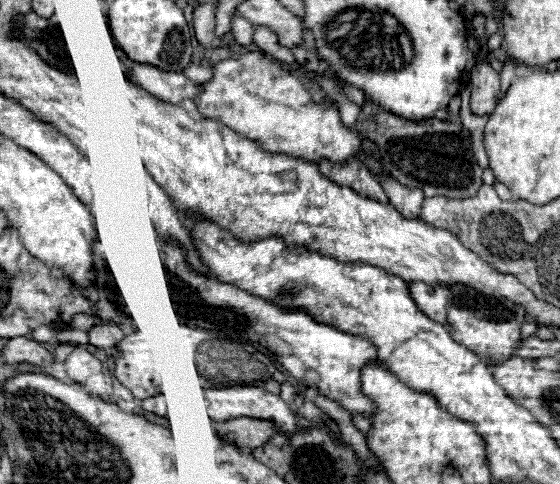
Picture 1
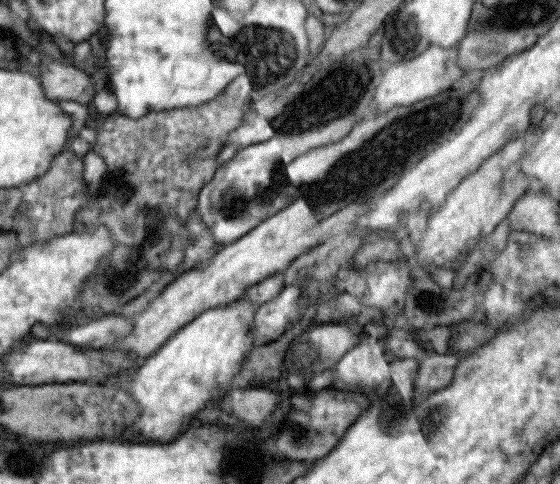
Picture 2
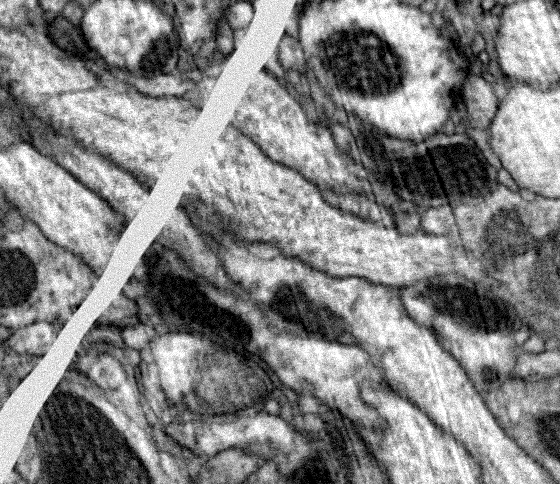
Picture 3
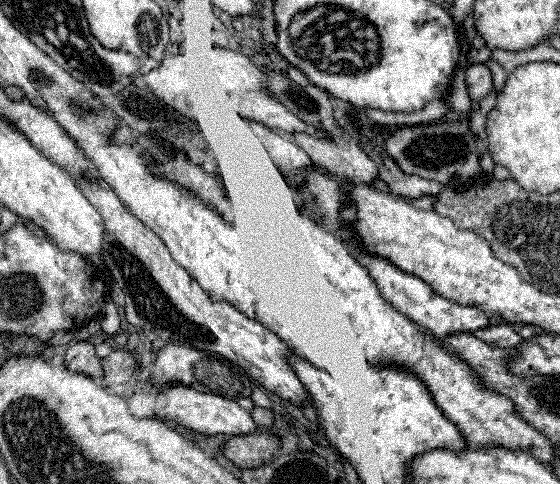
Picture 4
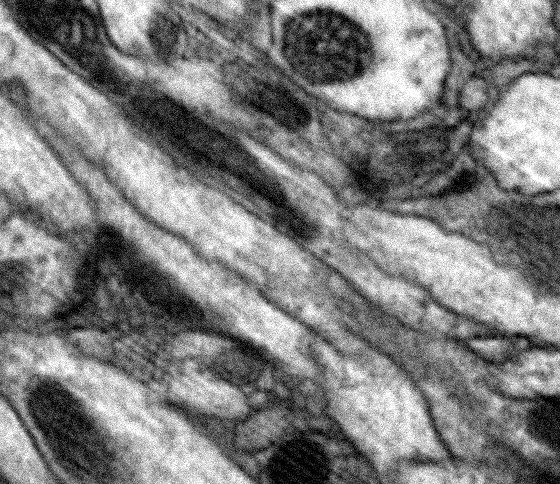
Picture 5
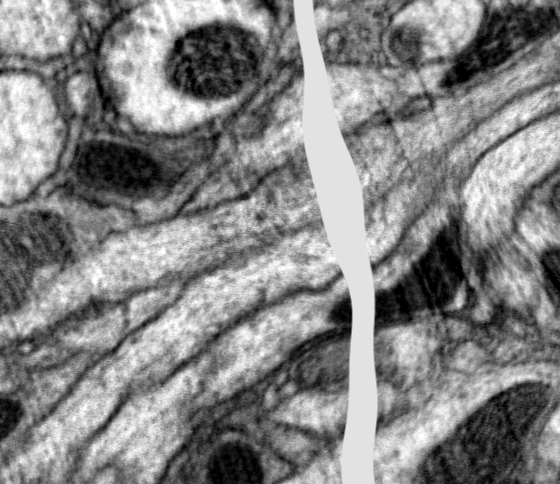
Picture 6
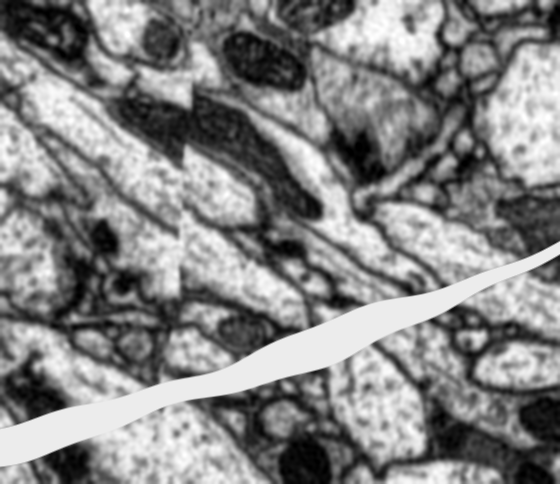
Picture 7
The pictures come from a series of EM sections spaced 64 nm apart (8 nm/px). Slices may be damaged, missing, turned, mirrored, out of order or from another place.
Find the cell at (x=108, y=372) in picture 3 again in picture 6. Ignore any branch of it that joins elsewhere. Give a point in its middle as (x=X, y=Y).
(x=464, y=357)

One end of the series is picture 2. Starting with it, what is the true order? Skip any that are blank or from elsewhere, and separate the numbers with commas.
2, 7, 5, 4, 6, 1, 3

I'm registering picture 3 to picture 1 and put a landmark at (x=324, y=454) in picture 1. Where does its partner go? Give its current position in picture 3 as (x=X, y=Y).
(x=326, y=464)

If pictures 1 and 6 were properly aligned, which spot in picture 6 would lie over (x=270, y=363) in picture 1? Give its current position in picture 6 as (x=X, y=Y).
(x=295, y=363)

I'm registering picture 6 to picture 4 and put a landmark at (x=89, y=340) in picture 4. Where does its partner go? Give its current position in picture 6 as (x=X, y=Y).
(x=504, y=329)

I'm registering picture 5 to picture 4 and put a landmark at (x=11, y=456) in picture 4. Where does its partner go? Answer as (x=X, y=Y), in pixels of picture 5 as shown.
(x=43, y=441)

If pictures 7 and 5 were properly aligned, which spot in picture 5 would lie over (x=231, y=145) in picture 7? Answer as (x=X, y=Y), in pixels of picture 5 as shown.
(x=228, y=173)

